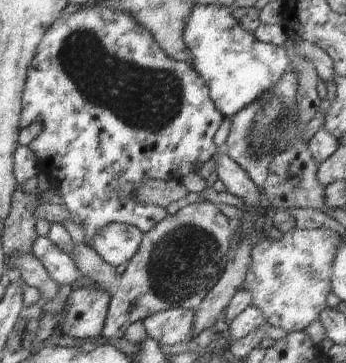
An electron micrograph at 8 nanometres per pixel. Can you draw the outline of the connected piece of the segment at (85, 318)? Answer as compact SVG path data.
M102 288L73 290L64 305L64 320L59 326L63 335L91 339L101 335L110 304L110 293Z

